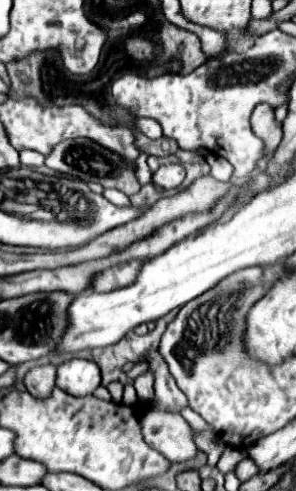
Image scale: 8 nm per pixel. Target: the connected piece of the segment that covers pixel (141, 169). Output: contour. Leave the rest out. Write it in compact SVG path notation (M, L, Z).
M140 152L140 156L136 158L136 178L140 178L140 184L144 186L144 184L148 184L150 182L150 168L148 168L148 164L146 164L146 154L144 152Z

